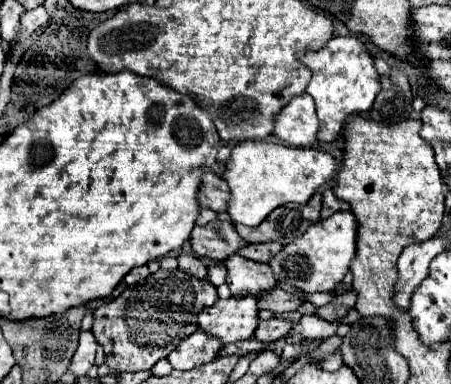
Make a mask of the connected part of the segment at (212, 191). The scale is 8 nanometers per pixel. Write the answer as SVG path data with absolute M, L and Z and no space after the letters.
M208 171L202 177L202 189L198 193L198 199L204 207L208 207L216 213L224 213L230 203L230 187L222 177Z

